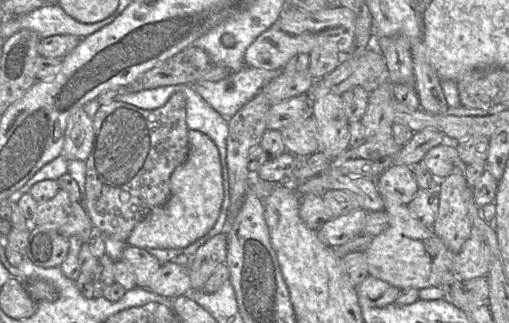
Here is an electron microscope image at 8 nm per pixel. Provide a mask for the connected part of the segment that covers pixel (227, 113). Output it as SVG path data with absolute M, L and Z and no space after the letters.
M244 67L223 80L197 81L192 86L213 109L229 119L279 73Z

